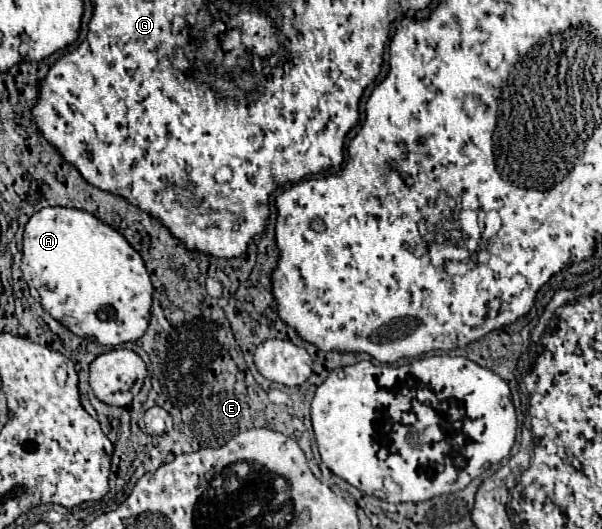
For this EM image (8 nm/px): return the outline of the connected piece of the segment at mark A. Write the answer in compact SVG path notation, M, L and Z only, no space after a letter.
M48 206L30 216L22 240L22 274L38 290L42 308L80 338L90 338L104 346L120 346L138 340L148 328L152 282L142 258L122 234L84 210Z

